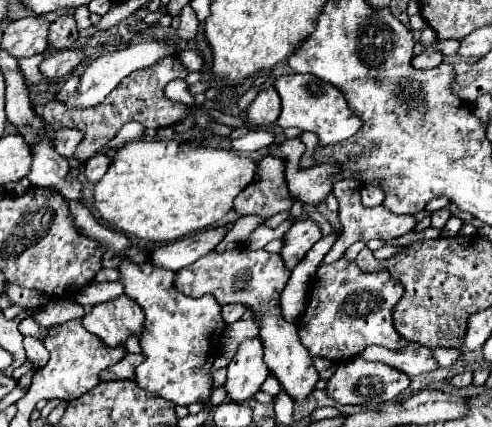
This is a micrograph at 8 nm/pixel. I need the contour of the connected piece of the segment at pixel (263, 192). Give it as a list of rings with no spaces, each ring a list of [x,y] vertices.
[[[266,156],[258,162],[258,180],[248,184],[234,200],[234,210],[238,214],[256,214],[260,218],[272,218],[278,212],[290,210],[298,200],[290,194],[284,176],[286,160]]]

